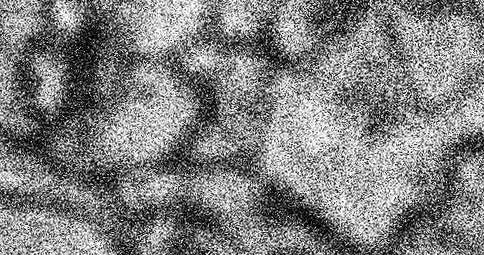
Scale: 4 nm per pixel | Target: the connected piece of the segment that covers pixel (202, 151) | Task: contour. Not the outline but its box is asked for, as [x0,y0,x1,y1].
[183,42,266,165]

